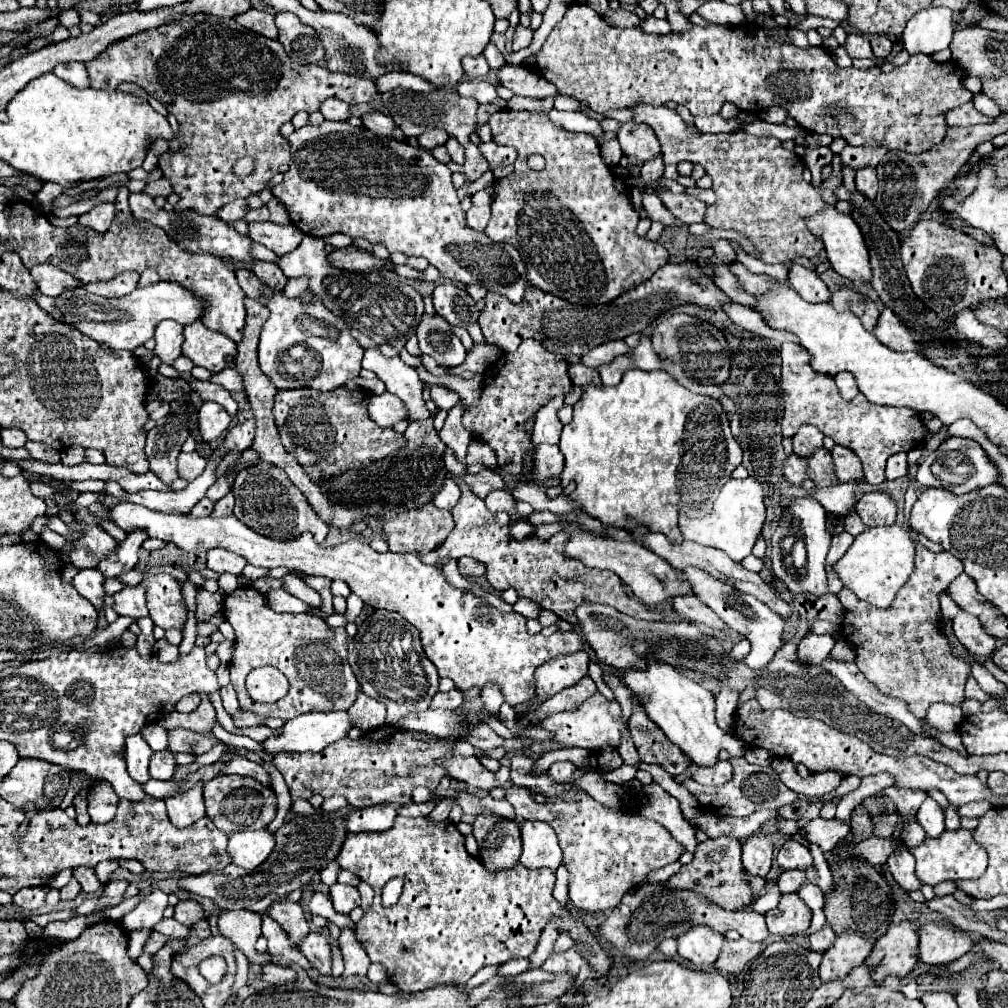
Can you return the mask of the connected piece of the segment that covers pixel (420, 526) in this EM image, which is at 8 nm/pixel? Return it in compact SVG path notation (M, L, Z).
M427 504L415 510L403 510L397 514L393 506L387 508L385 516L377 518L387 532L387 544L391 552L429 552L437 548L447 534L453 530L453 516L447 510L439 510L435 504Z

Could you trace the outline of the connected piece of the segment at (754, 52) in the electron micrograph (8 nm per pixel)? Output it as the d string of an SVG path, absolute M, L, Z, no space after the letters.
M571 4L563 20L553 28L539 54L527 60L527 66L553 82L559 94L585 102L593 112L631 108L637 104L663 106L673 100L687 106L693 116L717 114L725 102L733 102L739 110L759 114L769 106L781 106L805 130L817 134L843 136L851 146L887 146L891 150L907 150L919 154L945 138L947 122L943 114L973 98L963 86L963 70L957 64L937 64L931 56L917 54L909 62L885 74L879 66L869 70L841 68L823 46L799 48L785 44L767 34L759 24L739 26L697 26L677 34L649 34L641 26L617 28L599 16L589 4Z

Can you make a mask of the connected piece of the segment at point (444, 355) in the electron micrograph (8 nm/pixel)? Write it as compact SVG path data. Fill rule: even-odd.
M423 316L421 324L417 326L417 338L421 352L433 356L439 366L451 368L451 366L461 366L465 362L467 356L465 346L449 330L449 324L441 316L433 318Z

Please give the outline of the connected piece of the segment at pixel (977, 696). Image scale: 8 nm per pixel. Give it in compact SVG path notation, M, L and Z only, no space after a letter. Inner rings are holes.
M969 676L967 684L965 684L965 696L967 696L967 698L971 698L971 700L979 700L979 702L989 700L989 694L987 694L987 692L983 692L983 690L979 688L979 684L975 682L975 678L973 678L973 676Z

